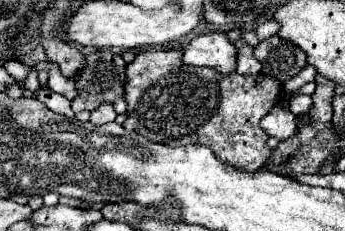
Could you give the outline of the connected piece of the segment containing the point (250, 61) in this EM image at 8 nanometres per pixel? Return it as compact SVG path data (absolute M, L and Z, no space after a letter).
M234 29L228 33L230 41L236 45L238 49L238 73L242 75L254 75L254 73L260 73L262 65L260 61L254 57L254 47L250 47L244 39L242 39L242 31L240 29Z

